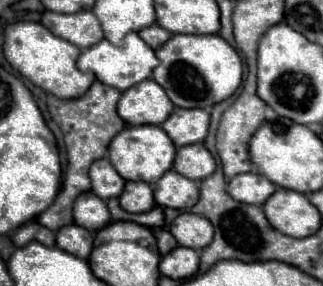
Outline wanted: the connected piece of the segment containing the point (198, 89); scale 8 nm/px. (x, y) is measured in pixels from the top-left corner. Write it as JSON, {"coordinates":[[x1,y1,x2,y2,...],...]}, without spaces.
{"coordinates":[[174,34,156,50,160,64,154,70,154,80,164,88,168,98,180,108,212,108,230,98,242,82,242,60,238,52,218,34]]}

